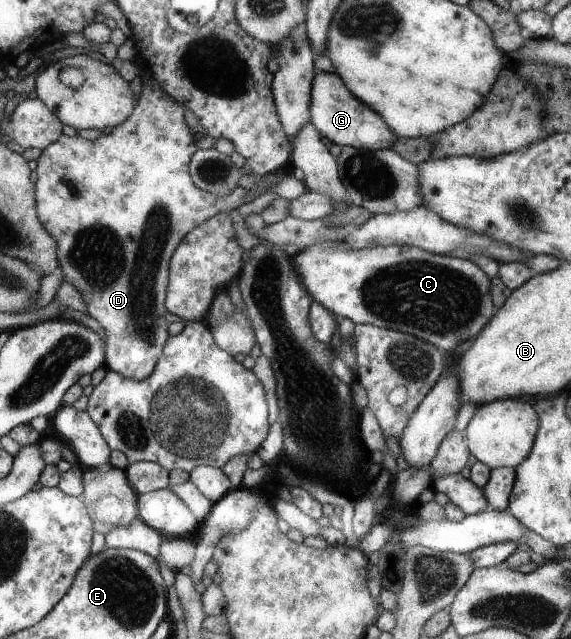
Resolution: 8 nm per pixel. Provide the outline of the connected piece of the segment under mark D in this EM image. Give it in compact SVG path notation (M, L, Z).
M136 55L136 59L140 65L140 76L143 79L143 84L139 98L137 99L137 105L131 117L124 123L121 123L120 126L112 128L109 135L101 135L94 141L86 140L78 134L75 136L65 136L62 134L56 142L52 142L41 151L41 154L37 157L35 173L38 178L38 215L41 222L48 229L49 234L57 240L57 259L60 261L63 279L81 292L81 296L86 302L85 312L92 319L96 319L102 325L102 329L105 329L106 369L120 372L123 376L130 379L141 380L146 379L156 369L156 365L165 351L167 342L172 337L163 315L168 313L165 303L169 285L169 263L172 261L172 255L176 253L177 247L185 239L185 235L196 226L214 217L218 212L231 212L244 203L250 203L257 195L250 195L244 188L240 187L236 188L229 196L219 198L196 187L191 178L189 163L192 154L198 150L196 142L200 138L192 133L192 129L188 127L188 123L184 118L184 105L165 92L165 89L158 83L158 80L152 77L148 65L142 61L140 56Z

